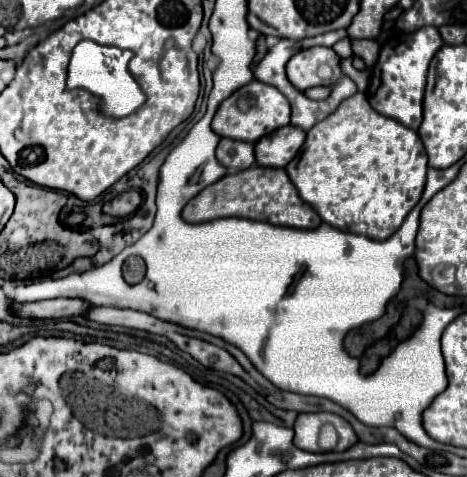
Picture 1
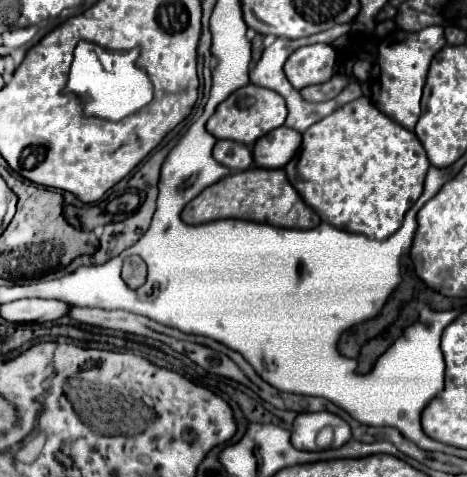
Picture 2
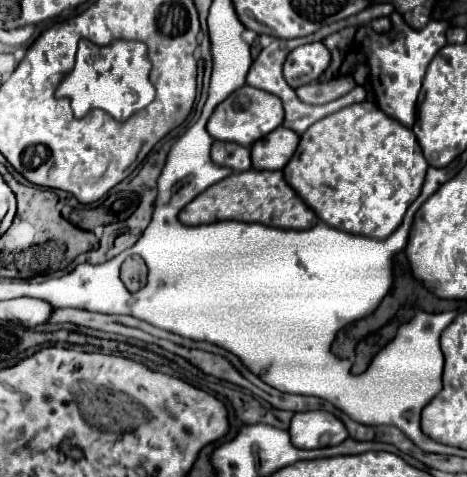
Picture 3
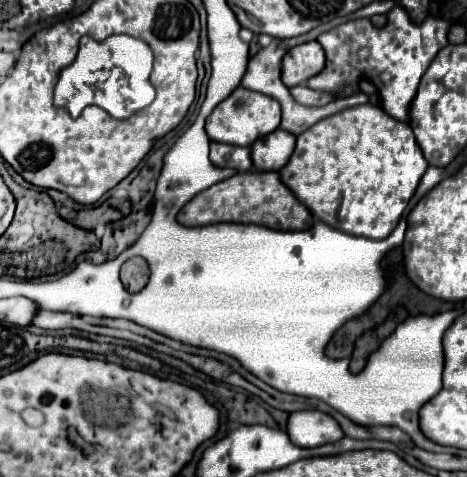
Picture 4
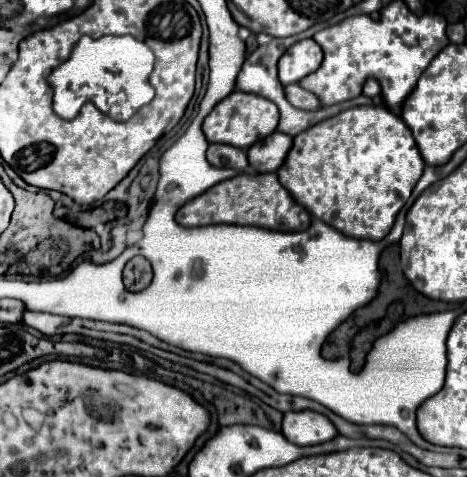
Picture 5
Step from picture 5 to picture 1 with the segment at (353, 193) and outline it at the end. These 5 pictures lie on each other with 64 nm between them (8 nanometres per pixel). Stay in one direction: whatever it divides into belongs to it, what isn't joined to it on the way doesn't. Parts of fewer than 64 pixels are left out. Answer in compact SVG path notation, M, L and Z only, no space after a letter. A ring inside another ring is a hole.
M362 92L340 102L334 114L308 130L300 154L286 166L298 194L324 222L372 240L390 238L418 204L428 156L418 134L368 106Z

